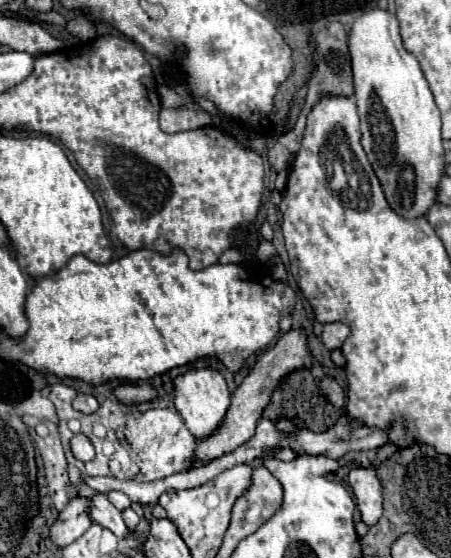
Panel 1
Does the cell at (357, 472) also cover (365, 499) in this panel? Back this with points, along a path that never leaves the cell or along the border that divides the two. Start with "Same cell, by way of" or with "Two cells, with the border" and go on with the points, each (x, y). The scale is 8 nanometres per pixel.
Same cell, by way of (362, 486)

